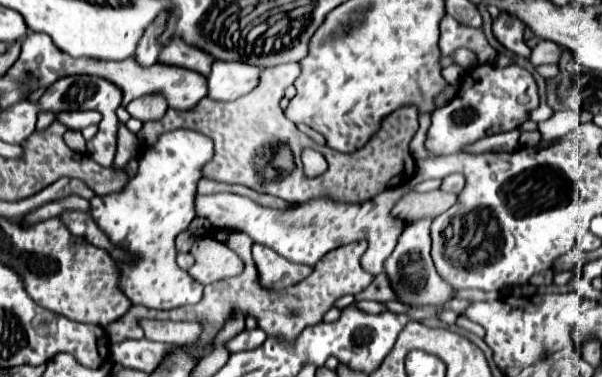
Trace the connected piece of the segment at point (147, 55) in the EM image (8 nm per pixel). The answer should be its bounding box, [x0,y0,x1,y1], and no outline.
[136,17,164,65]

